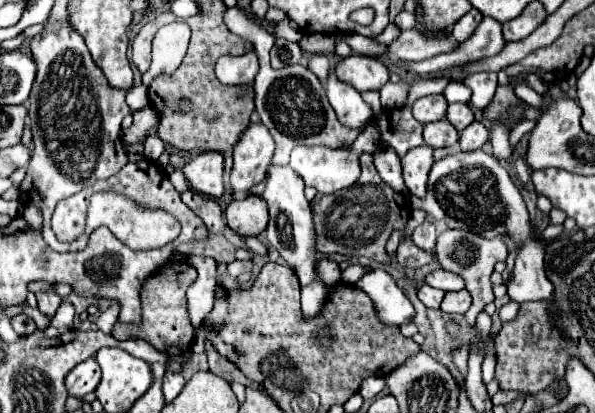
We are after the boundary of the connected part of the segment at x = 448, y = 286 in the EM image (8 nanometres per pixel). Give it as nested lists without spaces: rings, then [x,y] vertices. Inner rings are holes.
[[[436,269],[436,271],[428,273],[426,283],[436,287],[436,289],[442,289],[442,291],[460,291],[460,289],[464,289],[464,281],[456,273],[450,273],[450,271],[444,271],[444,269]]]

